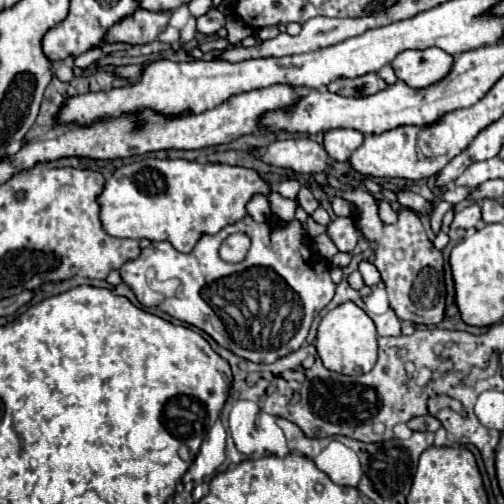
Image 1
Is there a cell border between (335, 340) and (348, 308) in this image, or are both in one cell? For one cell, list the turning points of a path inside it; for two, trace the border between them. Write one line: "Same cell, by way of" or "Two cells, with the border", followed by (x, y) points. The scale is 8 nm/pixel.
Same cell, by way of (341, 326)

